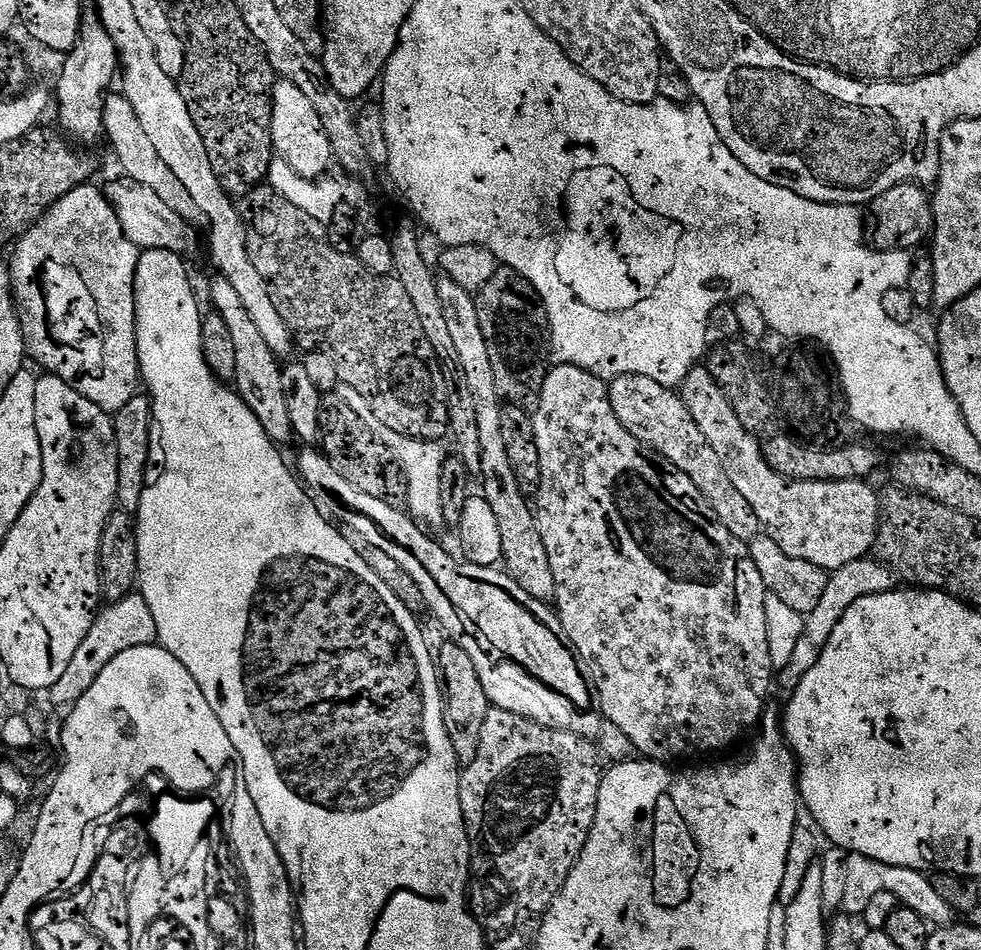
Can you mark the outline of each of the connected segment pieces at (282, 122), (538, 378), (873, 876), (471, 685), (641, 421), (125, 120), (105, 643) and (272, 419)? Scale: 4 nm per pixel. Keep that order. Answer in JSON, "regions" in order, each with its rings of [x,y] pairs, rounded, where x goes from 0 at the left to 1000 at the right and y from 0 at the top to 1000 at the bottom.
{"regions":[[[[284,83],[277,96],[276,143],[282,165],[314,189],[319,189],[322,181],[330,182],[337,178],[340,165],[328,126],[312,99],[295,84]]],[[[517,280],[507,284],[504,293],[499,293],[499,297],[495,297],[495,301],[484,308],[484,313],[487,339],[491,342],[491,353],[495,355],[495,368],[499,368],[499,381],[504,384],[504,398],[511,422],[541,431],[550,420],[550,412],[561,386],[561,346],[557,322],[542,298]]],[[[872,899],[865,900],[862,909],[862,942],[858,944],[859,959],[865,964],[880,964],[883,954],[894,941],[911,941],[918,953],[936,962],[950,975],[966,975],[971,972],[972,961],[969,954],[952,937],[949,925],[941,918],[933,918],[919,912],[903,912],[903,907],[891,907]]],[[[453,676],[449,686],[446,682],[443,687],[442,694],[451,721],[455,773],[459,777],[459,785],[463,785],[463,794],[469,800],[470,805],[475,806],[485,797],[491,764],[499,748],[495,726],[491,726],[487,705],[483,705],[483,697],[479,697],[479,688],[475,688],[475,684],[471,684],[467,679]]],[[[638,394],[620,404],[620,418],[622,427],[626,427],[626,436],[630,436],[630,444],[634,444],[634,448],[638,448],[638,453],[642,453],[642,457],[646,457],[646,461],[650,461],[656,471],[665,472],[671,479],[687,486],[687,491],[691,491],[691,495],[695,495],[699,503],[703,503],[703,507],[716,516],[718,523],[726,529],[726,536],[732,541],[736,554],[740,554],[748,566],[766,571],[776,563],[773,541],[765,537],[765,528],[760,528],[748,507],[744,507],[736,491],[736,482],[728,478],[728,469],[724,469],[724,465],[720,465],[720,457],[712,453],[712,444],[707,444],[692,412],[654,394]]],[[[125,99],[114,100],[107,100],[106,103],[106,138],[108,147],[114,151],[114,156],[118,159],[122,181],[127,186],[157,200],[158,204],[161,204],[170,217],[175,218],[191,236],[201,242],[207,241],[212,235],[210,225],[198,213],[198,208],[194,208],[190,196],[186,196],[182,187],[174,181],[173,175],[169,175],[169,169],[161,163],[161,157],[153,151],[153,145],[149,141],[145,128],[141,128],[141,120],[137,120],[137,112],[133,112],[133,107]]],[[[142,625],[125,627],[123,632],[115,632],[109,638],[101,641],[94,662],[88,667],[84,680],[80,680],[74,695],[67,701],[66,707],[59,714],[59,718],[49,726],[54,739],[59,743],[70,744],[82,737],[84,731],[92,726],[100,709],[124,688],[129,682],[140,682],[150,678],[159,678],[161,659],[157,655],[157,646],[153,646],[153,638],[149,638],[149,629]]],[[[221,289],[216,299],[215,323],[230,339],[234,346],[234,353],[239,355],[239,377],[243,380],[241,386],[240,412],[259,432],[259,440],[267,444],[267,451],[271,457],[283,469],[291,469],[300,463],[300,456],[296,448],[296,432],[292,428],[292,415],[287,412],[287,383],[286,380],[271,364],[267,351],[259,343],[259,338],[251,326],[251,322],[245,317],[239,301],[229,291]]]]}

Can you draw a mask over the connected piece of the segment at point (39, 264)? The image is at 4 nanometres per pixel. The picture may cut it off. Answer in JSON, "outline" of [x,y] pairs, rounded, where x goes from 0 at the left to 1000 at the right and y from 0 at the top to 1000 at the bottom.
{"outline":[[[91,192],[68,202],[30,244],[20,249],[15,258],[16,266],[11,266],[10,269],[12,306],[16,308],[16,328],[20,332],[28,374],[32,378],[34,375],[45,386],[44,391],[48,395],[63,398],[73,405],[75,411],[80,411],[80,415],[92,419],[96,427],[100,427],[105,434],[116,436],[124,432],[124,427],[128,427],[133,419],[141,416],[141,405],[144,403],[143,382],[139,372],[139,285],[145,263],[137,255],[133,255],[133,251],[124,242],[124,234],[120,232],[116,217],[109,211],[107,203],[102,198],[98,199],[96,195],[97,193]]]}

